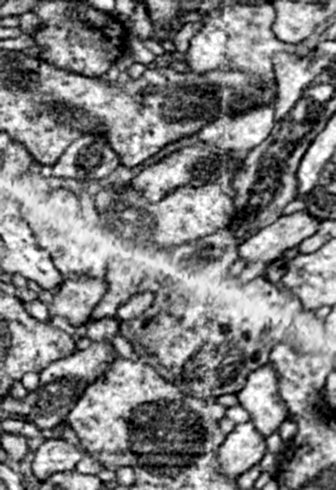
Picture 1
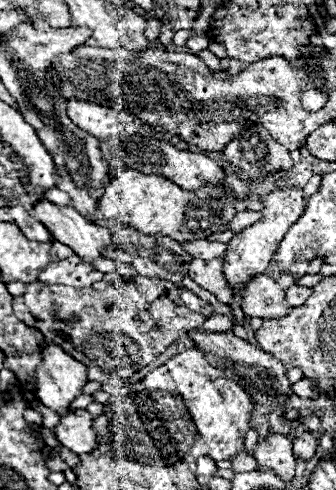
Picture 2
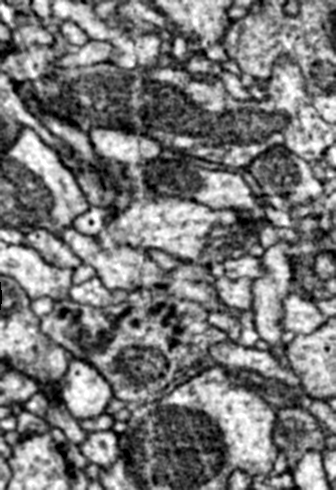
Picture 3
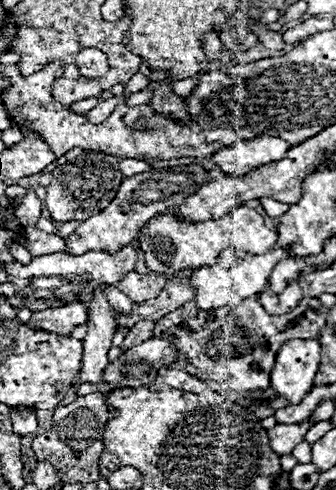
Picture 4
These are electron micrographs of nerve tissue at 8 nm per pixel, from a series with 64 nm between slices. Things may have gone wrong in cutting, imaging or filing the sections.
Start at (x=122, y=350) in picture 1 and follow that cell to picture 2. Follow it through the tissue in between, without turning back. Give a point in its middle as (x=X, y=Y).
(x=217, y=324)

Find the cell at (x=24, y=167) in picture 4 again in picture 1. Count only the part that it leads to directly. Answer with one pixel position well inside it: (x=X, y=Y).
(x=16, y=159)

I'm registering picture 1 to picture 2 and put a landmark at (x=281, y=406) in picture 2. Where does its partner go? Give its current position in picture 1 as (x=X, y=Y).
(x=45, y=416)

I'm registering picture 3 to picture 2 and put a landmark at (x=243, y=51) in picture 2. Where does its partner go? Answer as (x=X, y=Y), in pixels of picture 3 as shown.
(x=261, y=65)

